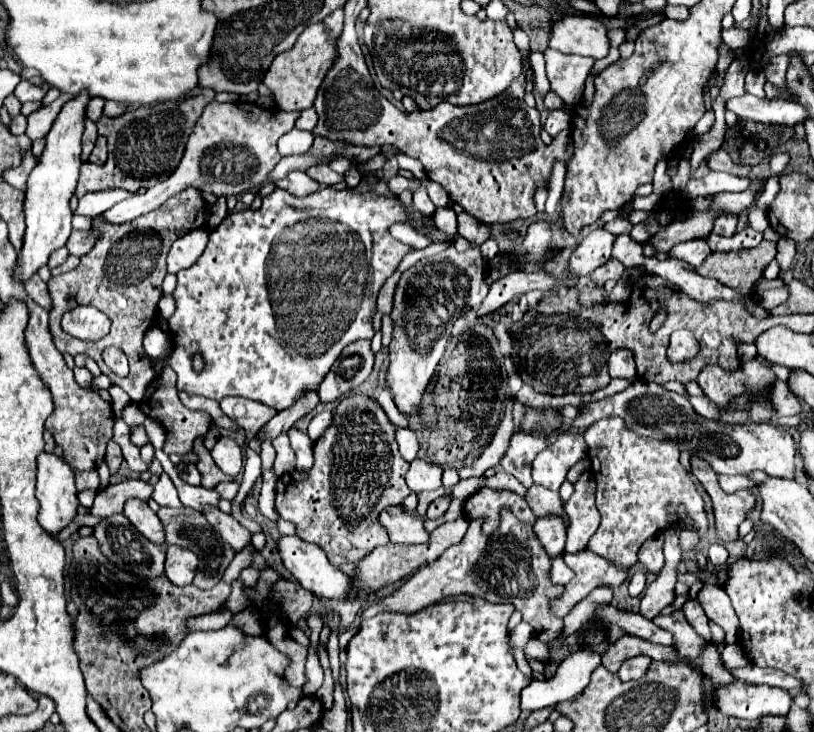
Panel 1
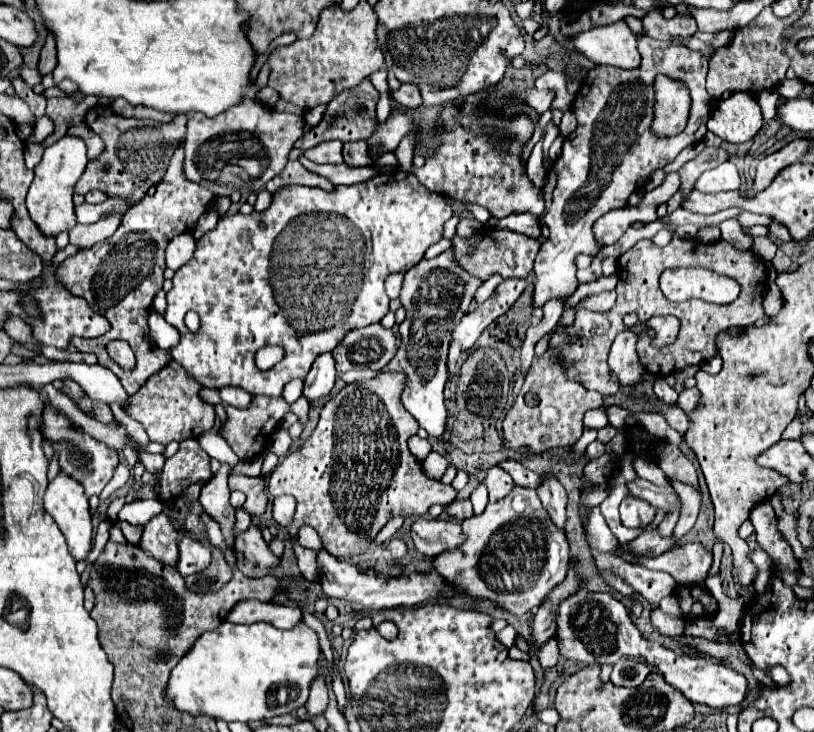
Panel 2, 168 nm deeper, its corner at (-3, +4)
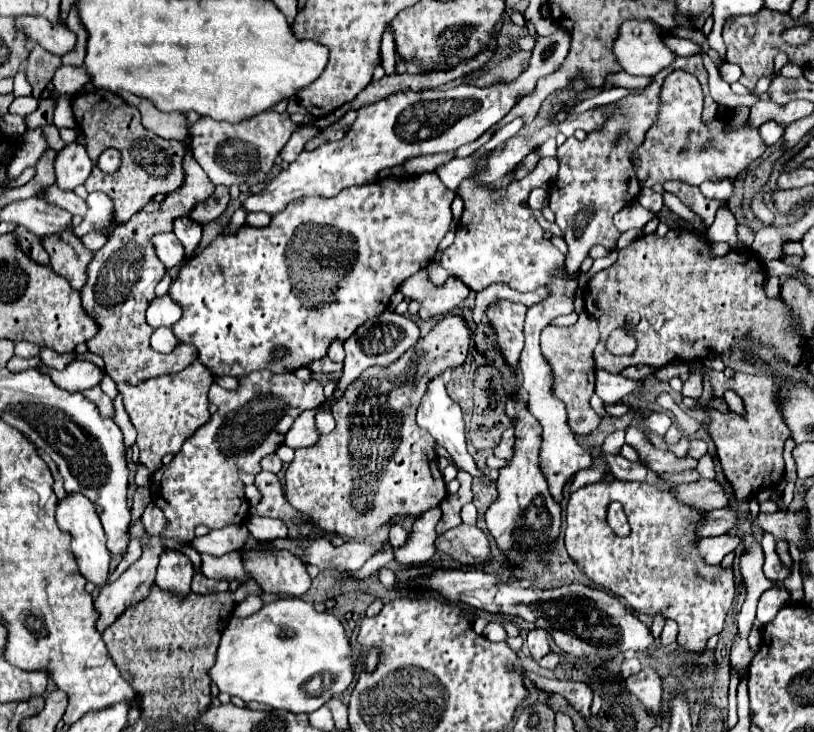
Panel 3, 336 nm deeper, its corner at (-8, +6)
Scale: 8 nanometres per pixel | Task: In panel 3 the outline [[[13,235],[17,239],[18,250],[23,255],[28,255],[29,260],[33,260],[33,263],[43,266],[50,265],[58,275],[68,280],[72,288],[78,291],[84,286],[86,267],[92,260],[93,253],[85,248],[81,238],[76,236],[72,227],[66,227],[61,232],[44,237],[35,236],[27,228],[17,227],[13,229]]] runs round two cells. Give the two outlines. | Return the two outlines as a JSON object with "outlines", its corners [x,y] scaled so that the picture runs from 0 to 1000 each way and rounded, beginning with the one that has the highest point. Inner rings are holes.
{"outlines":[[[[29,310],[16,313],[16,321],[21,327],[22,342],[28,348],[34,348],[36,355],[41,355],[43,361],[60,362],[60,350],[52,336],[50,324],[43,322]]],[[[88,310],[50,324],[50,332],[60,350],[60,362],[84,383],[88,393],[98,398],[104,388],[106,365],[113,355],[113,343],[104,339]]]]}

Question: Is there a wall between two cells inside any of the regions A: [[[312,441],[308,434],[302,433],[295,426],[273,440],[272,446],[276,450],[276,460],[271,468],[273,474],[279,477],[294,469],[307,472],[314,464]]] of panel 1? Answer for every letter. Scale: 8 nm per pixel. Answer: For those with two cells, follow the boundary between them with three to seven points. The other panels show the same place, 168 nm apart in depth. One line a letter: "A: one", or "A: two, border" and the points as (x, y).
A: two, border (286, 433), (289, 445), (296, 458), (295, 468)

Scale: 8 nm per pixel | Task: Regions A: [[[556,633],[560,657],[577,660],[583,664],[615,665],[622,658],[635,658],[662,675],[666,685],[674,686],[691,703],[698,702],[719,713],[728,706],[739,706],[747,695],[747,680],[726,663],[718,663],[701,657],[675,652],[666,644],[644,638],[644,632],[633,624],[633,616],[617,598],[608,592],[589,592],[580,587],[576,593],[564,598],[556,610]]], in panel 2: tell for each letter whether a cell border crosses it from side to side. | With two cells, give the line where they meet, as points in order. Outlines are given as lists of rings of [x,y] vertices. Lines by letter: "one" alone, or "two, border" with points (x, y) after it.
A: one

